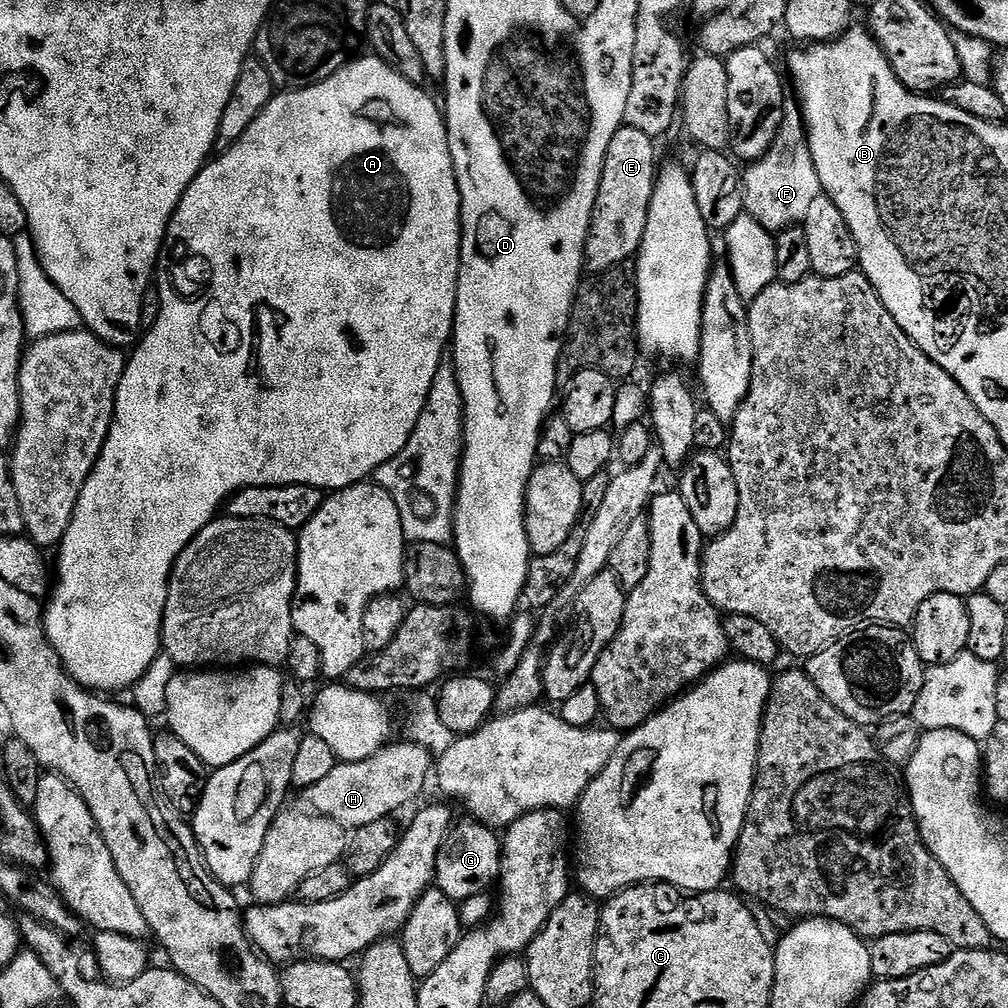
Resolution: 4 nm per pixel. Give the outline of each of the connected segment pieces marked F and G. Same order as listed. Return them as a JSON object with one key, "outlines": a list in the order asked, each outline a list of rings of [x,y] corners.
{"outlines":[[[[785,103],[784,117],[777,128],[773,144],[760,160],[749,163],[743,169],[742,179],[744,212],[754,218],[758,226],[775,234],[803,222],[814,198],[822,195],[822,189],[808,149],[808,133],[804,130],[804,118],[799,103]]],[[[466,820],[453,823],[448,837],[442,842],[436,859],[435,887],[443,889],[445,895],[455,902],[474,898],[474,894],[488,892],[500,879],[501,837],[493,829],[479,820]]]]}

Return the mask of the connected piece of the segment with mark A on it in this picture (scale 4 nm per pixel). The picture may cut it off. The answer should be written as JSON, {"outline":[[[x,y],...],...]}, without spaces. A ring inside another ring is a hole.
{"outline":[[[368,54],[368,57],[366,57],[366,58],[365,58],[365,60],[360,60],[360,59],[361,59],[361,58],[356,58],[356,59],[353,59],[353,60],[352,60],[352,61],[351,61],[351,62],[349,62],[349,63],[347,63],[347,64],[345,64],[345,65],[344,65],[344,67],[342,67],[342,68],[339,68],[339,70],[337,70],[337,72],[336,72],[336,73],[335,73],[335,74],[333,74],[333,75],[332,75],[332,76],[331,76],[331,77],[330,77],[330,78],[326,78],[326,79],[325,79],[325,80],[323,80],[323,81],[322,81],[322,82],[318,82],[318,83],[317,83],[317,84],[315,84],[315,85],[314,85],[314,86],[310,86],[310,87],[309,87],[309,88],[298,88],[298,89],[295,89],[295,90],[284,90],[284,91],[281,91],[281,92],[280,92],[280,93],[279,93],[279,94],[276,94],[276,95],[273,95],[273,98],[272,98],[272,100],[271,100],[271,102],[269,102],[269,103],[268,103],[268,105],[267,105],[267,106],[266,106],[266,110],[262,110],[262,114],[258,114],[258,118],[254,118],[254,122],[253,122],[253,123],[252,123],[252,125],[251,125],[251,126],[250,126],[250,130],[246,130],[246,134],[242,134],[242,138],[241,138],[241,139],[240,139],[240,140],[238,140],[238,141],[236,141],[236,143],[235,143],[235,144],[233,144],[233,145],[232,145],[232,147],[231,147],[231,148],[229,148],[229,149],[228,149],[228,151],[227,151],[227,152],[221,152],[221,153],[219,153],[219,155],[217,155],[217,156],[216,156],[216,157],[215,157],[215,158],[212,158],[212,159],[209,159],[209,160],[208,160],[208,161],[207,161],[207,163],[205,163],[205,165],[204,165],[204,168],[203,168],[203,169],[202,169],[202,171],[201,171],[201,172],[199,172],[199,174],[197,174],[197,175],[196,175],[196,177],[195,177],[195,178],[194,178],[194,182],[190,182],[190,186],[189,186],[189,187],[188,187],[188,189],[187,189],[187,190],[186,190],[186,194],[185,194],[185,195],[184,195],[184,197],[183,197],[183,198],[182,198],[182,202],[181,202],[181,203],[180,203],[180,204],[179,204],[179,205],[178,205],[178,207],[177,207],[177,208],[176,208],[176,212],[175,212],[175,214],[173,214],[173,215],[172,215],[172,221],[171,221],[171,222],[170,222],[170,226],[169,226],[169,227],[168,227],[168,233],[167,233],[167,234],[166,234],[166,235],[165,235],[165,236],[164,236],[164,244],[163,244],[163,246],[161,246],[161,247],[160,247],[160,258],[159,258],[159,261],[158,261],[158,267],[157,267],[157,269],[156,269],[156,271],[155,271],[155,273],[154,273],[154,280],[155,280],[155,283],[156,283],[156,284],[157,284],[157,285],[158,285],[158,284],[159,284],[159,283],[160,283],[160,313],[158,313],[158,314],[157,314],[157,316],[156,316],[156,321],[154,321],[154,322],[153,322],[153,324],[152,324],[152,329],[150,329],[150,330],[149,330],[149,332],[148,332],[148,329],[147,329],[147,331],[145,331],[145,332],[144,332],[144,333],[143,333],[143,335],[141,335],[141,337],[140,337],[140,339],[139,339],[139,341],[138,341],[138,343],[137,343],[137,344],[136,344],[136,345],[135,345],[135,347],[133,347],[133,348],[132,348],[132,349],[131,349],[131,352],[130,352],[130,355],[129,355],[129,356],[128,356],[128,357],[127,357],[127,360],[126,360],[126,363],[125,363],[125,365],[124,365],[124,373],[123,373],[123,374],[122,374],[122,378],[121,378],[121,379],[120,379],[120,381],[119,381],[119,382],[118,382],[118,394],[117,394],[117,395],[116,395],[116,405],[115,405],[115,406],[114,406],[114,418],[113,418],[113,419],[112,419],[112,425],[111,425],[111,426],[110,426],[110,434],[109,434],[109,435],[108,435],[108,437],[107,437],[107,438],[106,438],[106,442],[105,442],[105,443],[104,443],[104,445],[103,445],[103,446],[102,446],[102,454],[101,454],[101,455],[100,455],[100,457],[99,457],[99,458],[98,458],[98,462],[97,462],[97,463],[96,463],[96,465],[95,465],[95,466],[94,466],[94,470],[93,470],[93,471],[92,471],[92,473],[91,473],[91,474],[90,474],[90,478],[86,478],[86,486],[82,486],[82,494],[81,494],[81,495],[80,495],[80,497],[79,497],[79,498],[78,498],[78,506],[74,506],[74,518],[70,518],[70,526],[69,526],[69,527],[68,527],[68,529],[67,529],[67,530],[66,530],[66,534],[65,534],[65,535],[64,535],[64,541],[62,541],[62,542],[61,542],[61,543],[60,543],[60,544],[59,544],[59,546],[58,546],[58,553],[59,553],[59,552],[60,552],[60,557],[58,557],[58,558],[57,558],[57,560],[56,560],[56,574],[55,574],[55,570],[54,570],[54,587],[53,587],[53,588],[52,588],[52,589],[51,589],[51,592],[50,592],[50,595],[49,595],[49,596],[48,596],[48,597],[47,597],[47,600],[46,600],[46,607],[45,607],[45,608],[44,608],[44,631],[45,631],[45,632],[47,632],[47,634],[48,634],[48,640],[49,640],[49,641],[51,641],[51,643],[52,643],[52,645],[53,645],[53,646],[54,646],[54,650],[55,650],[55,651],[56,651],[56,653],[58,653],[58,654],[59,654],[59,656],[60,656],[60,663],[61,663],[61,664],[63,664],[63,665],[64,665],[64,669],[65,669],[65,670],[67,670],[67,671],[68,671],[68,674],[69,674],[69,676],[71,676],[71,677],[72,677],[72,679],[73,679],[73,680],[75,680],[75,681],[76,681],[76,683],[77,683],[77,684],[79,684],[79,685],[80,685],[80,687],[81,687],[81,688],[86,688],[86,689],[89,689],[89,690],[91,690],[91,691],[93,691],[93,692],[95,692],[95,693],[97,693],[97,694],[116,694],[116,693],[112,693],[112,692],[120,692],[120,691],[122,691],[122,690],[123,690],[123,688],[125,688],[125,690],[128,690],[128,689],[131,689],[131,688],[132,688],[132,687],[133,687],[133,686],[134,686],[134,685],[136,685],[136,683],[137,683],[137,682],[138,682],[138,678],[142,678],[142,674],[146,674],[146,670],[150,670],[150,662],[154,662],[154,658],[155,658],[155,657],[156,657],[156,656],[159,656],[159,655],[161,655],[161,652],[162,652],[162,637],[163,637],[163,635],[164,635],[164,611],[165,611],[165,610],[166,610],[166,598],[167,598],[167,597],[168,597],[168,580],[169,580],[169,578],[170,578],[170,577],[172,577],[172,568],[173,568],[173,567],[174,567],[174,566],[175,566],[175,565],[176,565],[176,560],[177,560],[177,559],[178,559],[178,558],[179,558],[179,557],[180,557],[180,555],[181,555],[181,554],[182,554],[182,550],[186,550],[186,546],[187,546],[187,545],[188,545],[188,544],[189,544],[189,543],[190,543],[190,541],[192,541],[192,540],[193,540],[193,538],[195,538],[195,537],[196,537],[196,535],[197,535],[197,534],[198,534],[198,533],[199,533],[199,532],[201,532],[201,531],[202,531],[202,529],[203,529],[203,528],[205,528],[205,526],[207,526],[207,524],[210,524],[210,523],[212,523],[212,521],[213,521],[213,520],[215,520],[215,519],[217,519],[217,516],[218,516],[218,513],[219,513],[219,512],[216,512],[216,511],[218,511],[218,510],[219,510],[219,508],[220,508],[220,511],[221,511],[221,509],[223,509],[223,508],[224,508],[224,507],[225,507],[225,504],[226,504],[226,502],[227,502],[227,501],[228,501],[228,500],[229,500],[229,499],[230,499],[230,497],[231,497],[231,496],[233,496],[233,495],[234,495],[234,493],[235,493],[235,492],[241,492],[241,490],[242,490],[242,489],[244,489],[244,488],[257,488],[257,487],[258,487],[258,486],[282,486],[282,485],[283,485],[283,484],[309,484],[309,485],[310,485],[310,486],[314,486],[314,487],[315,487],[315,488],[322,488],[322,489],[325,489],[325,490],[339,490],[339,489],[342,489],[342,488],[350,488],[350,487],[352,487],[352,485],[353,485],[353,484],[362,484],[362,483],[365,483],[365,481],[367,481],[367,480],[368,480],[368,479],[369,479],[369,477],[371,477],[371,476],[372,476],[372,475],[373,475],[373,474],[375,474],[375,473],[376,473],[376,471],[377,471],[377,470],[378,470],[378,469],[379,469],[379,468],[380,468],[380,467],[382,467],[382,465],[384,465],[384,464],[385,464],[385,463],[386,463],[386,462],[390,462],[390,458],[394,458],[394,457],[395,457],[395,456],[396,456],[396,455],[398,455],[398,453],[400,453],[400,451],[401,451],[401,450],[403,450],[403,449],[404,449],[404,447],[405,447],[405,446],[406,446],[406,442],[410,442],[410,434],[414,434],[414,426],[418,426],[418,418],[419,418],[419,417],[420,417],[420,415],[421,415],[421,414],[422,414],[422,410],[423,410],[423,409],[424,409],[424,407],[425,407],[425,406],[426,406],[426,398],[427,398],[427,397],[428,397],[428,395],[429,395],[429,394],[430,394],[430,386],[434,386],[434,374],[438,374],[438,370],[439,370],[439,369],[440,369],[440,365],[441,365],[441,363],[442,363],[442,361],[443,361],[443,360],[444,360],[444,359],[445,359],[445,356],[446,356],[446,349],[447,349],[447,348],[448,348],[448,347],[449,347],[449,344],[450,344],[450,341],[451,341],[451,339],[452,339],[452,324],[453,324],[453,322],[455,322],[455,320],[456,320],[456,291],[457,291],[457,290],[458,290],[458,278],[459,278],[459,277],[460,277],[460,247],[461,247],[461,246],[462,246],[462,234],[461,234],[461,233],[460,233],[460,187],[459,187],[459,186],[458,186],[458,182],[457,182],[457,181],[456,181],[456,171],[455,171],[455,170],[454,170],[454,162],[453,162],[453,161],[452,161],[452,155],[451,155],[451,154],[450,154],[450,146],[449,146],[449,145],[448,145],[448,125],[447,125],[447,123],[446,123],[446,116],[445,116],[445,113],[444,113],[444,112],[443,112],[443,111],[442,111],[442,108],[441,108],[441,105],[440,105],[440,108],[439,108],[439,106],[438,106],[438,105],[436,105],[436,104],[435,104],[435,102],[434,102],[434,101],[432,101],[432,100],[431,100],[431,98],[430,98],[430,97],[428,97],[428,96],[427,96],[427,94],[426,94],[426,93],[424,93],[424,92],[423,92],[423,91],[424,91],[424,90],[425,90],[425,89],[424,89],[424,88],[423,88],[423,87],[421,87],[421,85],[419,85],[419,84],[411,84],[411,83],[410,83],[410,82],[408,82],[408,81],[407,81],[407,80],[406,80],[406,78],[404,78],[404,77],[403,77],[403,76],[402,76],[402,74],[398,74],[398,73],[396,73],[396,72],[395,72],[395,71],[394,71],[394,69],[392,69],[392,68],[391,68],[391,66],[389,66],[389,65],[388,65],[388,64],[387,64],[387,62],[386,62],[386,61],[382,61],[382,60],[379,60],[379,59],[377,59],[377,58],[376,58],[376,56],[375,56],[375,55],[372,55],[372,54]]]}

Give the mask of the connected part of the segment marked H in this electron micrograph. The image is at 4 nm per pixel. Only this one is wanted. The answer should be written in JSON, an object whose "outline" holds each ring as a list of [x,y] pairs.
{"outline":[[[411,742],[396,743],[385,744],[384,747],[378,749],[374,755],[365,760],[350,762],[349,764],[337,763],[336,768],[330,770],[330,774],[326,774],[326,778],[322,778],[322,782],[318,782],[318,786],[303,789],[302,796],[304,796],[305,802],[309,804],[305,805],[315,815],[330,818],[342,825],[345,830],[366,826],[370,822],[389,819],[393,814],[396,814],[392,812],[406,807],[423,790],[424,783],[428,780],[428,771],[431,773],[434,768],[434,757],[429,749]]]}

